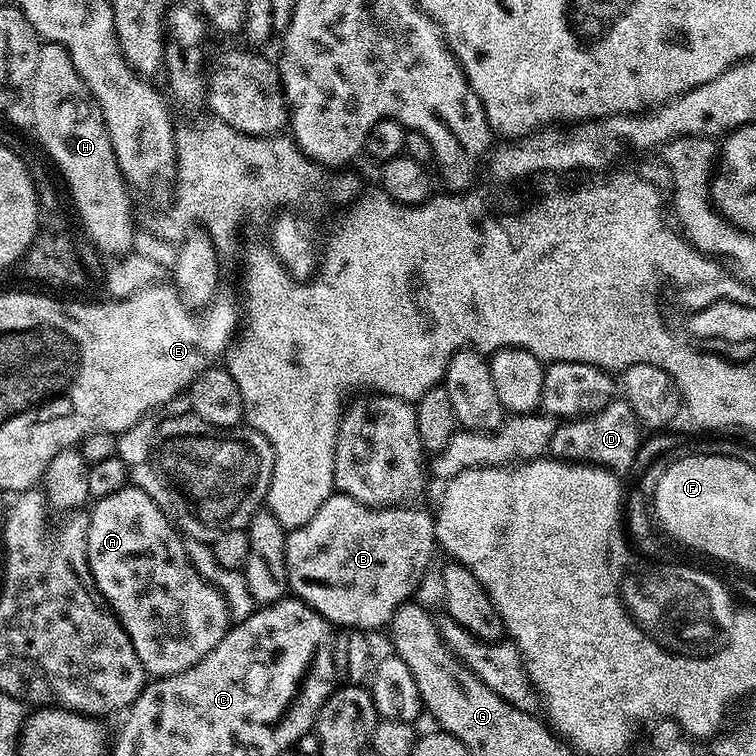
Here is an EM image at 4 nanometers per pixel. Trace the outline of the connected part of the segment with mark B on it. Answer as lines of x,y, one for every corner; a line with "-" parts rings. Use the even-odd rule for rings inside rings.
333,494
321,506
316,514
305,525
291,529
286,535
286,570
288,571
288,586
291,595
297,600
306,602
320,616
323,616
329,624
340,628
358,628
361,630
373,630
372,628
383,629
392,621
392,616
413,599
416,587
424,580
428,572
428,563
432,560
432,551
437,551
436,542
436,521
433,513
420,506
397,506
395,508
371,508
362,502
358,502
349,496

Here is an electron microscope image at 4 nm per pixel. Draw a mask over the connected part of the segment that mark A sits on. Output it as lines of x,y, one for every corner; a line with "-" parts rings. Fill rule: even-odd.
125,486
113,493
106,494
105,497
97,499
91,505
91,508
92,512
89,511
87,513
88,561
90,562
90,570
94,574
94,582
98,586
98,590
104,595
108,605
112,607
112,612
118,618
122,630
126,630
126,634
134,646
134,654
138,654
138,662
142,662
145,673
152,678
173,676
179,672
190,670
190,666
194,666
202,658
206,658
206,654
210,654
210,650
214,650
214,646
218,646
218,642
222,642
222,638
228,633
230,617
228,607
226,606
226,598
211,582
203,580
198,574
198,570
194,570
194,566
184,549
184,540
178,531
177,525
160,509
158,502
154,502
154,498
150,498
150,494
146,494
142,490
131,486

